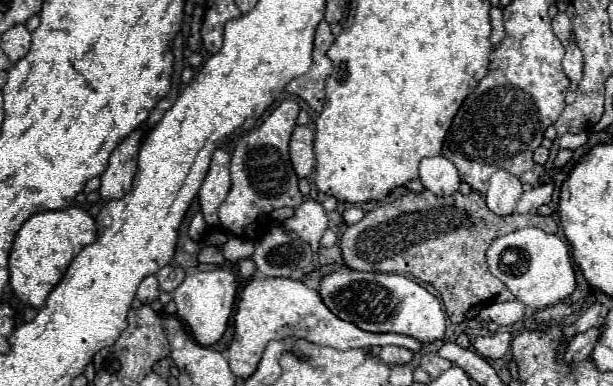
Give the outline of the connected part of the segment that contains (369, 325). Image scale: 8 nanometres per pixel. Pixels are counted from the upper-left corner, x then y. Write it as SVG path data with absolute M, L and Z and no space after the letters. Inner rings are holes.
M337 271L325 275L317 291L333 315L355 323L363 331L409 335L421 343L433 343L445 333L445 315L441 301L419 283L397 273Z

